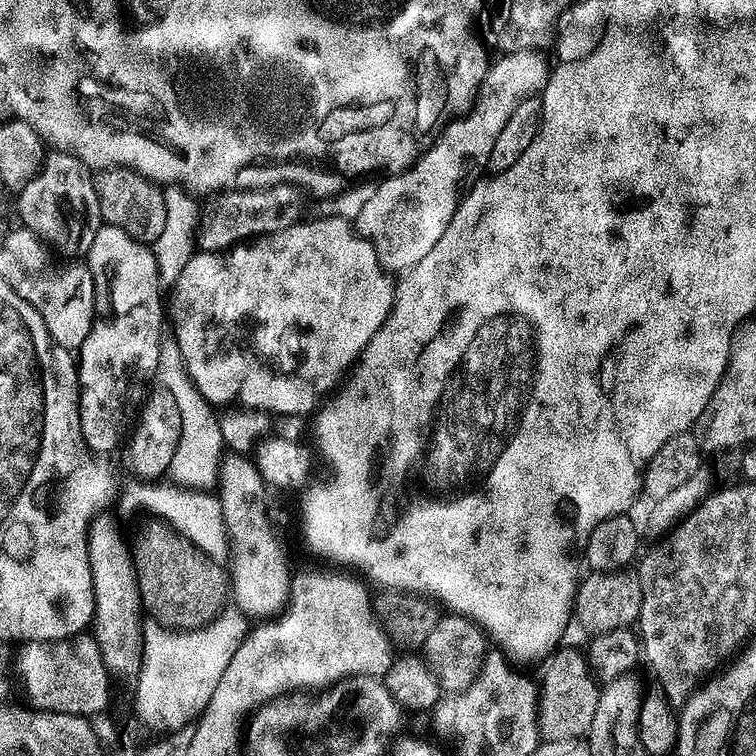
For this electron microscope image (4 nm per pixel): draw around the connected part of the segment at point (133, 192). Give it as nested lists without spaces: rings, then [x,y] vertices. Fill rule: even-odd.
[[[101,168],[92,176],[92,186],[104,224],[118,226],[118,230],[124,230],[130,238],[149,246],[156,241],[158,234],[162,234],[166,208],[161,185],[153,184],[129,168]]]

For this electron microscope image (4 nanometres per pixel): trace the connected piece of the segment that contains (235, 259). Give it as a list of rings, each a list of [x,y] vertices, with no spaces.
[[[332,217],[321,220],[308,218],[299,224],[289,224],[278,232],[270,232],[267,236],[258,236],[247,242],[235,243],[231,247],[216,252],[197,251],[182,266],[176,279],[171,281],[170,288],[172,288],[172,293],[169,296],[167,293],[166,296],[166,316],[170,324],[172,320],[176,348],[184,359],[182,367],[187,373],[187,379],[192,387],[201,392],[205,401],[213,406],[219,406],[219,404],[228,404],[231,400],[240,399],[244,403],[241,405],[248,410],[265,414],[277,412],[280,416],[300,416],[303,412],[313,411],[321,399],[320,392],[324,391],[334,380],[341,379],[345,369],[364,349],[366,341],[380,329],[388,314],[388,309],[392,306],[394,280],[376,261],[376,253],[373,252],[371,244],[366,240],[361,240],[359,235],[354,233],[349,221]]]

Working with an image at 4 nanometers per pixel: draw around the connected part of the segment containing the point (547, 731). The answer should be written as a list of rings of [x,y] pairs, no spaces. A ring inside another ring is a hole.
[[[557,647],[556,651],[539,661],[540,680],[536,698],[536,731],[541,741],[575,740],[587,737],[594,710],[598,708],[600,688],[588,671],[583,651]]]

